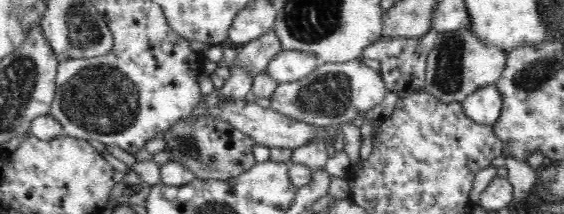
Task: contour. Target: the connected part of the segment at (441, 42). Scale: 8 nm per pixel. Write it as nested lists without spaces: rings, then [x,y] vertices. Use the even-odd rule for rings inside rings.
[[[456,29],[438,34],[434,48],[428,53],[426,59],[426,85],[425,89],[444,102],[463,102],[464,99],[487,84],[497,84],[501,79],[506,66],[506,53],[499,46],[487,46],[471,29]]]

